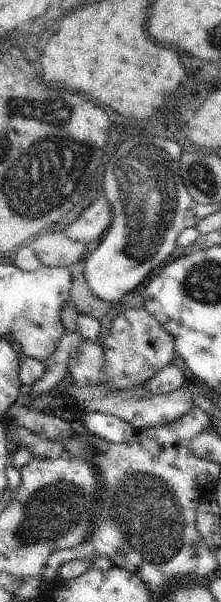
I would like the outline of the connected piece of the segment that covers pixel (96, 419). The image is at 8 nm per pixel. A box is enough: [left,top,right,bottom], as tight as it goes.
[84,412,134,444]

